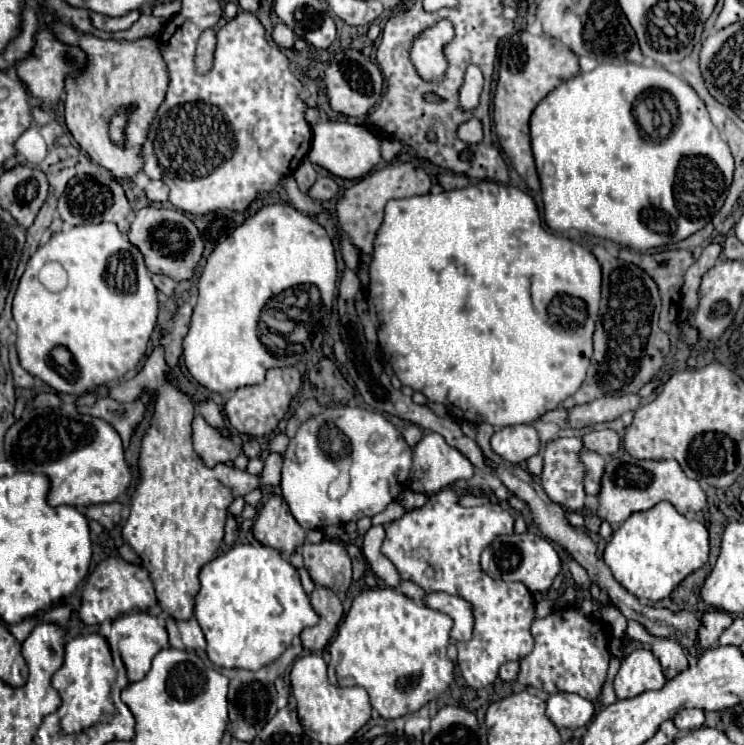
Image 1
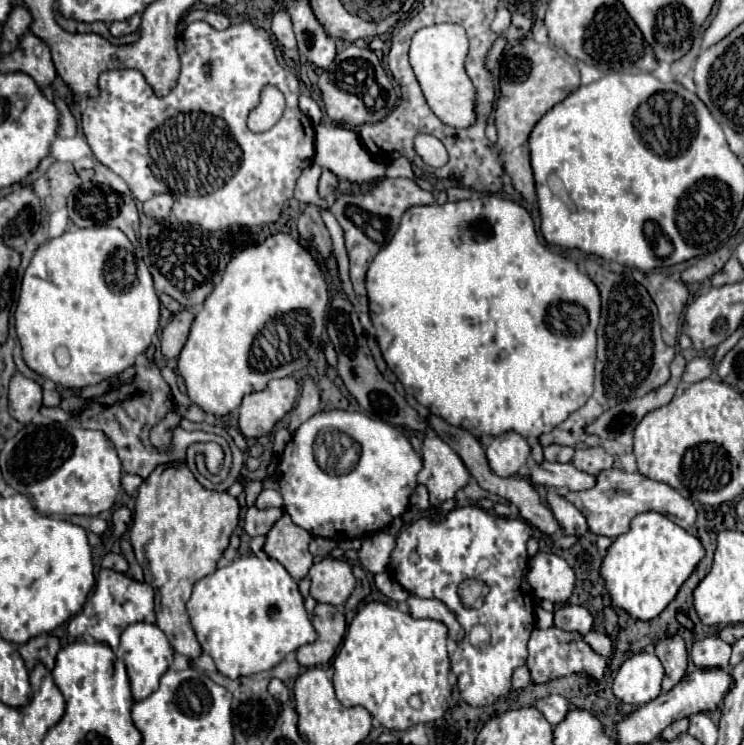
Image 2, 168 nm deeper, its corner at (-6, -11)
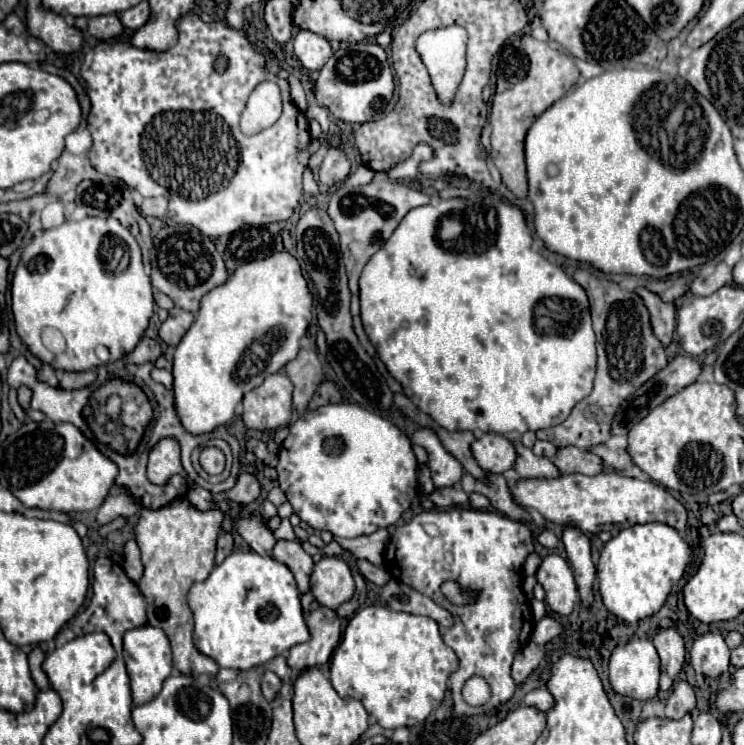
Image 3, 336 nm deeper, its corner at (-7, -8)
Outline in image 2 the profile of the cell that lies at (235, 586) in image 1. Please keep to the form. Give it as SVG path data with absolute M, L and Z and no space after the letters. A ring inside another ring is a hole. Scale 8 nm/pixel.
M257 555L239 557L231 565L221 567L215 573L197 581L193 587L193 595L187 603L187 611L195 627L197 639L201 643L201 649L213 657L217 671L229 679L269 671L277 663L281 663L281 659L287 653L293 653L301 645L313 643L317 639L317 631L305 611L297 581L287 573L287 569L279 561L259 559Z

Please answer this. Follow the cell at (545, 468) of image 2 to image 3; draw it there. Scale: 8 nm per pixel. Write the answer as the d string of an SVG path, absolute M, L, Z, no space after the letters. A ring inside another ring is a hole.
M512 440L514 448L516 448L516 462L514 462L514 470L518 472L520 478L556 478L558 468L542 456L536 456L530 448L526 448L520 440Z

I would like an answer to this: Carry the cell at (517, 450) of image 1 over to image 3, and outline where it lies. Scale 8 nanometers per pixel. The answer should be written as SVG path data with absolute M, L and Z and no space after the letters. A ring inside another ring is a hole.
M484 434L472 442L472 454L482 470L502 474L510 470L516 462L516 450L510 440L500 434Z

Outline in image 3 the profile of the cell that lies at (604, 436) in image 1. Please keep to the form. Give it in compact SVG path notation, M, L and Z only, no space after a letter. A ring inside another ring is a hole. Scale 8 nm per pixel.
M564 446L552 458L552 464L560 470L560 474L600 474L602 460L590 450L580 450L576 446Z

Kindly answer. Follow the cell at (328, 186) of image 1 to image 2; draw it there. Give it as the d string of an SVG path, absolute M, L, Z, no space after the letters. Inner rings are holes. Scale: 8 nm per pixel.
M323 171L321 181L319 181L319 197L325 199L329 193L333 193L337 183L339 183L339 179L335 179L335 175L331 175L331 171Z

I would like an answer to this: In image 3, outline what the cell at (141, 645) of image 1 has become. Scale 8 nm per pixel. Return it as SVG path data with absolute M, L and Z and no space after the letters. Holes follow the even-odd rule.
M140 626L140 628L134 628L132 632L126 632L124 662L128 668L128 676L130 676L134 706L146 704L152 698L156 698L162 688L162 682L172 672L172 650L170 650L170 642L168 642L168 636L164 634L164 630L154 628L154 626Z

